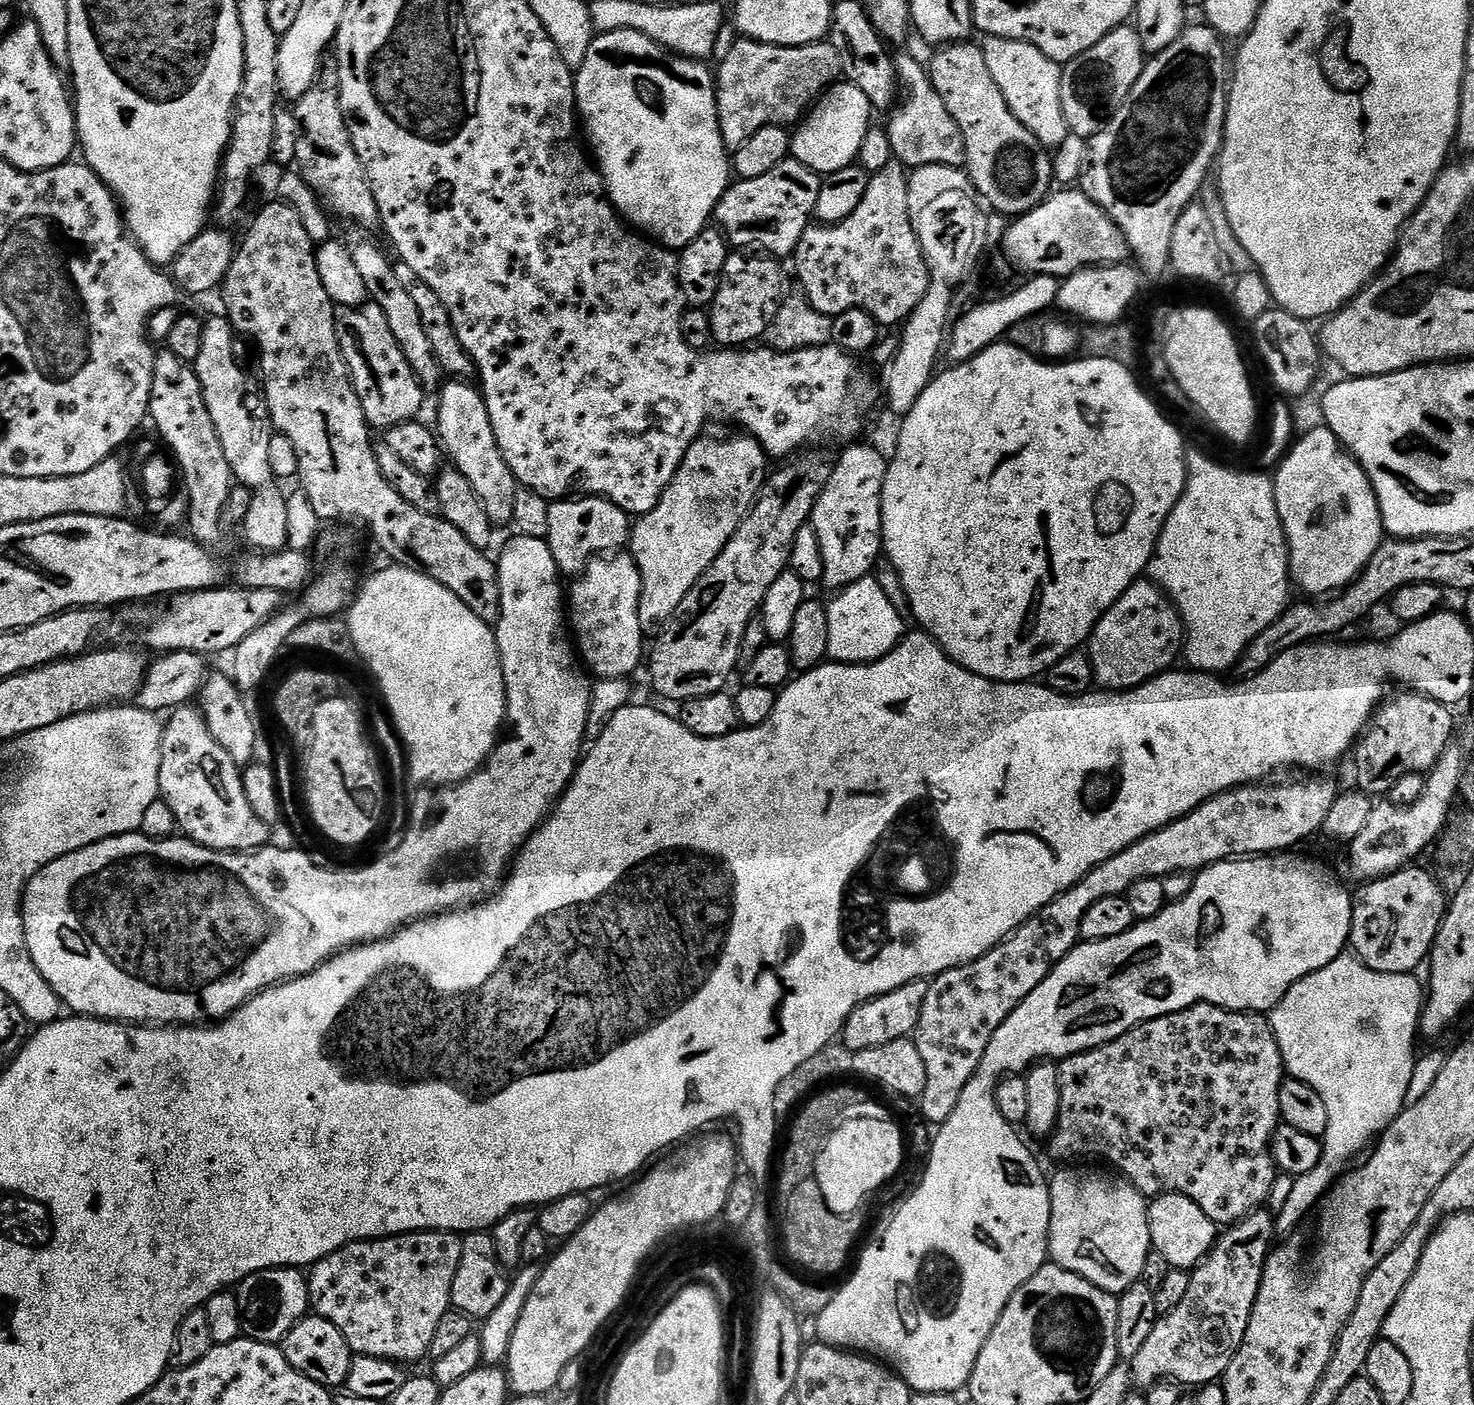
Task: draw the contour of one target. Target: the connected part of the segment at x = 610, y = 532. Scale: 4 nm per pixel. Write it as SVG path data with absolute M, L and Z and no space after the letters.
M602 496L557 500L549 507L549 532L546 539L561 573L579 574L594 558L623 549L620 547L629 543L630 517L617 504Z

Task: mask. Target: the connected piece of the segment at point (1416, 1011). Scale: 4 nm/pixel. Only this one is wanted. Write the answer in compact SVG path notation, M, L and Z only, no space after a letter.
M1341 954L1337 960L1330 962L1330 966L1290 986L1279 1006L1272 1009L1270 1019L1284 1059L1284 1071L1291 1079L1306 1082L1306 1086L1318 1090L1326 1105L1328 1123L1322 1138L1324 1153L1318 1166L1314 1166L1310 1174L1302 1174L1291 1181L1292 1189L1285 1194L1280 1213L1275 1213L1276 1231L1281 1237L1289 1237L1286 1235L1307 1218L1308 1211L1312 1207L1315 1209L1328 1195L1338 1177L1349 1167L1347 1164L1364 1147L1367 1149L1381 1132L1385 1132L1406 1105L1418 1102L1418 1098L1422 1098L1432 1085L1432 1076L1428 1074L1412 1080L1416 1072L1415 1044L1420 1013L1426 1000L1421 981L1419 984L1416 978L1412 974L1382 974L1378 970L1370 970L1370 966L1362 963L1355 954Z

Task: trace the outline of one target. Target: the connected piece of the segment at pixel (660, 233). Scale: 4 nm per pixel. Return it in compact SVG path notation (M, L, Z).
M619 28L613 32L593 35L590 51L586 53L586 62L582 62L582 66L574 76L576 110L582 117L582 132L586 140L586 135L588 135L587 143L590 148L590 143L592 143L591 151L594 153L600 176L604 179L604 191L609 202L633 229L639 230L645 237L651 238L655 243L669 250L685 248L690 242L694 242L694 238L698 238L698 234L702 234L704 228L709 227L718 202L730 183L730 152L725 148L724 139L720 133L718 106L716 105L716 77L713 69L711 67L708 69L708 66L705 61L691 60L689 56L680 56L677 52L668 51L638 30Z

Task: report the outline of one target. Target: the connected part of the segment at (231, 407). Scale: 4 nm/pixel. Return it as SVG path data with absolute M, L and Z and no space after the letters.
M217 314L207 317L202 334L202 354L198 354L194 367L202 382L206 406L210 410L210 418L214 418L235 483L252 491L250 508L242 523L244 536L257 552L283 552L288 547L288 496L280 489L283 487L274 470L270 470L270 438L274 432L270 427L268 405L259 391L252 392L252 384L243 366L236 361L232 336L234 329L227 316Z

